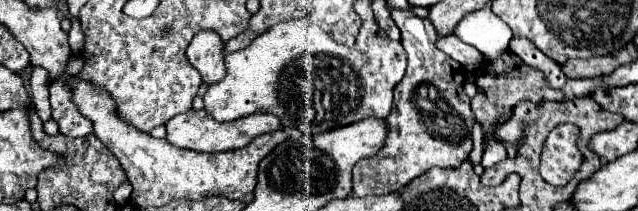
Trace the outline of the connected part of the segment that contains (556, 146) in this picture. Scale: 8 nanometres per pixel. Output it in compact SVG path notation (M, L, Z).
M560 124L556 126L542 150L540 174L550 184L568 184L570 178L578 172L584 158L576 146L580 138L580 128L574 124Z

